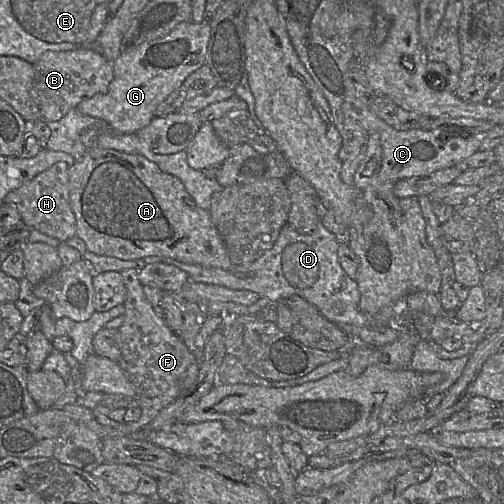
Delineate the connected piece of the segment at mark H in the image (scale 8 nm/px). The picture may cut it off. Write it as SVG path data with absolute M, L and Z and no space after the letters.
M57 162L20 188L9 192L3 201L16 207L21 221L30 229L38 230L61 242L76 235L76 219L70 205L68 169L67 163Z

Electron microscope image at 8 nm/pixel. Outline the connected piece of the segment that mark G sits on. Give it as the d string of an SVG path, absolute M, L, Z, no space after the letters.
M189 21L179 23L164 37L122 50L113 61L113 79L107 91L85 98L76 108L85 115L105 121L116 133L135 134L151 122L157 107L168 95L179 88L191 73L205 64L209 39L209 21Z

